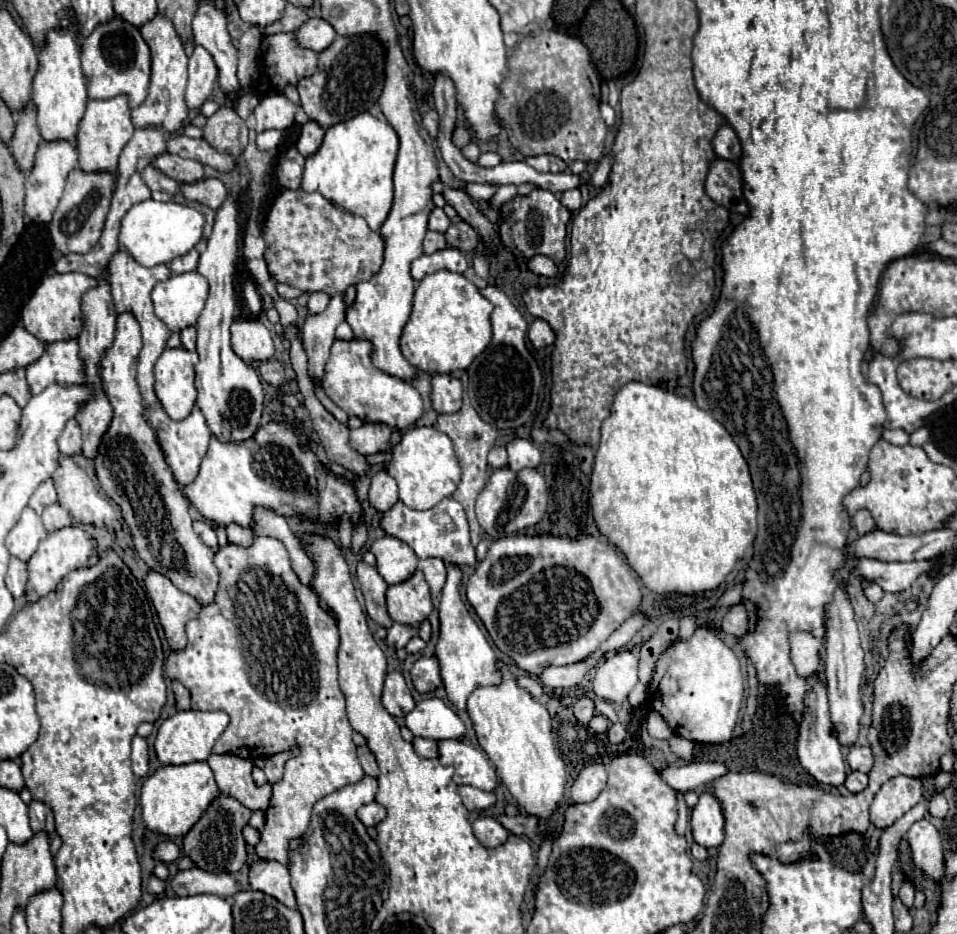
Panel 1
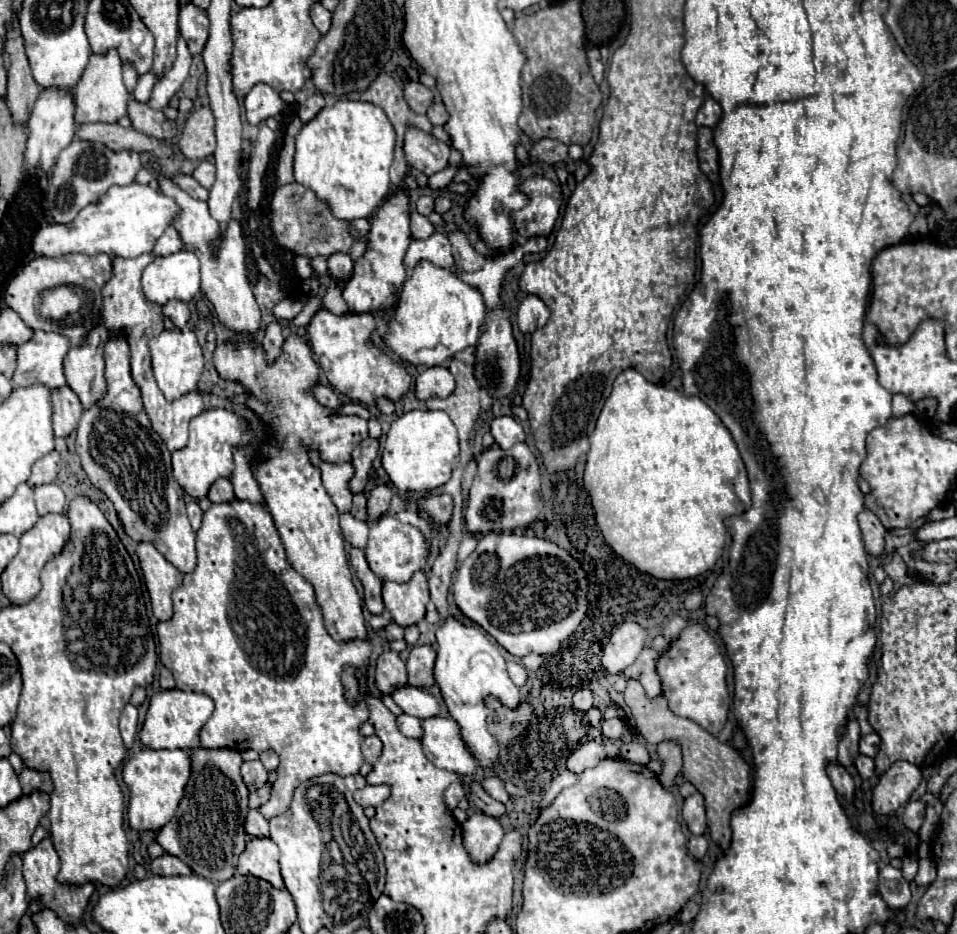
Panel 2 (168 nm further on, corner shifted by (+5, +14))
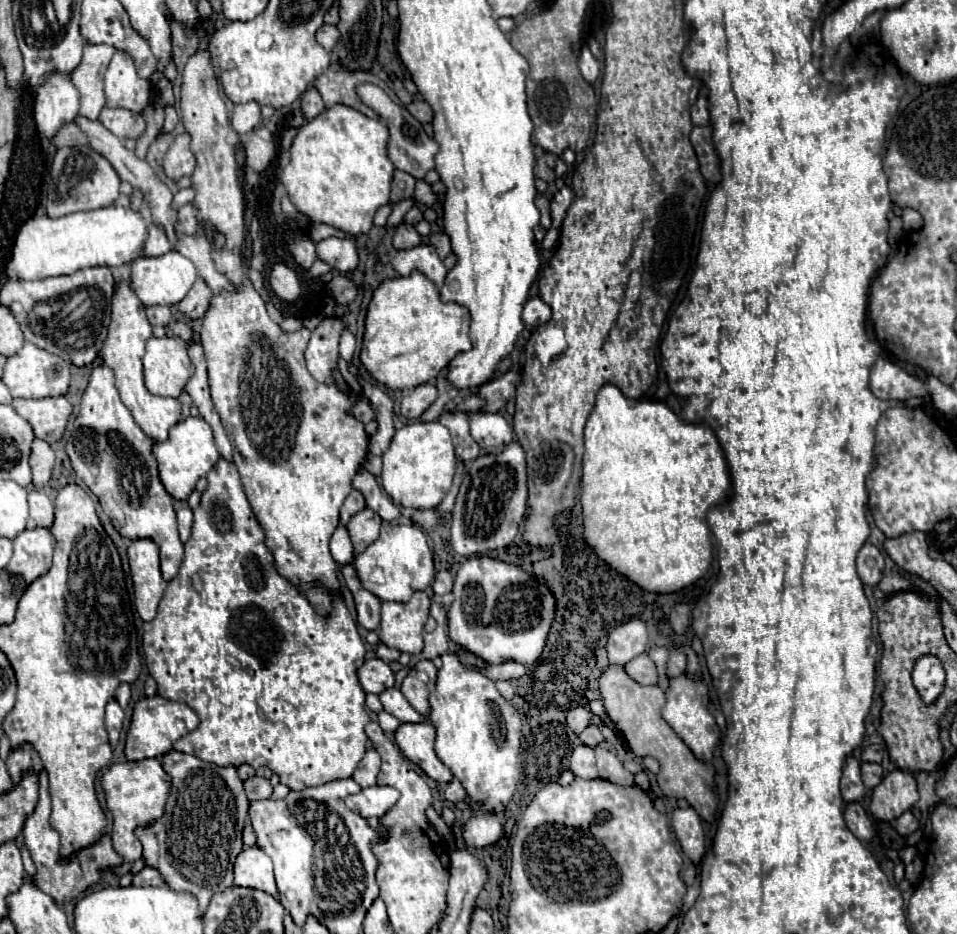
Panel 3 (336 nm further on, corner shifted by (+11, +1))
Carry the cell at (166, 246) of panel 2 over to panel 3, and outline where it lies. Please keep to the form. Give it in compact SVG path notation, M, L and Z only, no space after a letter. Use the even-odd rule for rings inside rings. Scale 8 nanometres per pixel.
M157 223L149 225L149 237L147 237L143 249L145 249L147 257L157 257L157 253L167 253L171 249L171 243L161 225L157 225Z

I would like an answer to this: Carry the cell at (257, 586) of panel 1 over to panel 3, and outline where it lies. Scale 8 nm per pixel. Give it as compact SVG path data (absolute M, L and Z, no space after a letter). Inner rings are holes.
M219 457L217 465L213 471L207 473L207 489L201 495L201 503L197 509L193 509L193 527L191 527L191 537L185 543L185 555L179 567L179 573L175 579L167 583L167 589L159 601L157 617L149 623L143 623L143 651L145 651L145 663L151 673L151 677L157 681L157 693L165 699L171 701L181 701L189 705L197 717L199 717L199 727L187 735L183 735L179 741L173 743L173 751L181 753L193 753L201 757L203 761L215 763L219 767L239 767L243 763L253 765L267 765L273 773L281 777L281 783L287 785L293 791L301 791L305 787L313 785L323 785L325 781L333 781L337 777L351 777L357 763L365 755L365 725L369 723L369 715L365 709L365 691L361 689L357 681L357 669L365 661L365 645L357 633L357 625L351 619L342 595L333 597L331 603L331 613L329 615L319 615L313 605L307 601L305 593L295 587L289 579L281 577L273 565L273 555L265 547L263 539L263 529L259 521L255 519L251 505L243 493L239 473L233 461L227 461Z

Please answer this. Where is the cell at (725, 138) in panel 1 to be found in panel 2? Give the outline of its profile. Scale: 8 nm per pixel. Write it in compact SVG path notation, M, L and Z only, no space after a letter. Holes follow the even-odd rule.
M707 98L703 108L699 108L699 114L697 114L697 126L707 126L707 128L715 128L721 120L721 106L713 100L713 98Z

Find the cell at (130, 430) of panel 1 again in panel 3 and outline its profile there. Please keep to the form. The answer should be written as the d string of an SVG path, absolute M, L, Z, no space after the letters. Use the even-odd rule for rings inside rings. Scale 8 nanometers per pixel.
M105 365L95 367L67 439L67 455L77 477L99 497L103 511L121 535L131 539L153 537L153 541L157 541L161 549L161 575L169 581L177 575L181 565L183 543L177 533L173 497L161 485L151 447L153 441L141 431L131 411L121 401L113 371Z

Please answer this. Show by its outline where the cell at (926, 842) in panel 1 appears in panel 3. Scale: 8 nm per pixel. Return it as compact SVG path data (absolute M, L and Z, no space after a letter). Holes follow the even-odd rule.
M905 811L905 813L897 819L897 833L903 835L903 837L911 835L913 831L917 831L917 827L919 827L919 823L917 823L917 819L913 817L911 811Z

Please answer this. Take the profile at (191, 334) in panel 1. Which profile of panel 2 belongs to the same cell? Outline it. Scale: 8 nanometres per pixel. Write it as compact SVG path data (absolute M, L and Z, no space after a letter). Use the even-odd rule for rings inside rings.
M171 300L171 304L165 304L163 306L163 312L165 316L177 326L177 328L185 328L189 318L191 318L191 310L187 304L179 302L179 300Z

